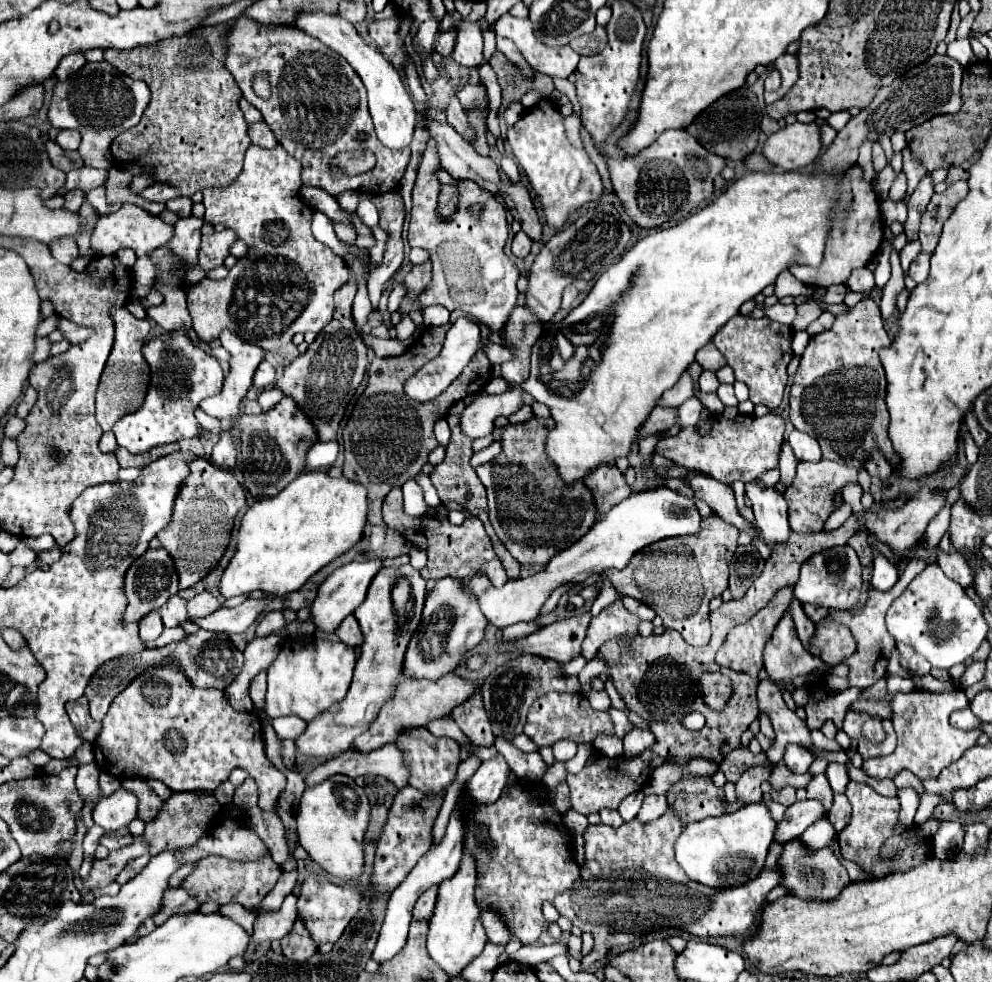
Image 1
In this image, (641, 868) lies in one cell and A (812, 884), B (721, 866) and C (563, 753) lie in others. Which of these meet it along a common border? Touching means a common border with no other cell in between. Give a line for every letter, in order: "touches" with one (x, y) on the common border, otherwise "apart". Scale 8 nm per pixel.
A: touches (780, 874)
B: touches (700, 882)
C: apart

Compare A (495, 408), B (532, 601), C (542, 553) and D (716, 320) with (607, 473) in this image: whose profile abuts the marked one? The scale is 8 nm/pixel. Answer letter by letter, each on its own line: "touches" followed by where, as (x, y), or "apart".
A: apart
B: touches (613, 506)
C: touches (593, 499)
D: touches (596, 468)

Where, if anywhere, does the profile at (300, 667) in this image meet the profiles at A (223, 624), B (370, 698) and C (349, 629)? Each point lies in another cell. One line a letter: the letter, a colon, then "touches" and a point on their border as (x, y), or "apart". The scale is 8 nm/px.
A: apart
B: touches (339, 699)
C: touches (346, 644)

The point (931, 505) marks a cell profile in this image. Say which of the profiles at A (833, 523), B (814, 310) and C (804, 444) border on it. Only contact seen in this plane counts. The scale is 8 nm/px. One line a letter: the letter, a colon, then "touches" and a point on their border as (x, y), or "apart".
A: touches (849, 506)
B: apart
C: apart

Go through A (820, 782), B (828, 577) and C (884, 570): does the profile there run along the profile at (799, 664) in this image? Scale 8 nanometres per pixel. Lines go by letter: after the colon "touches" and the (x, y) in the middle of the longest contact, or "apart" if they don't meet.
A: apart
B: apart
C: apart

